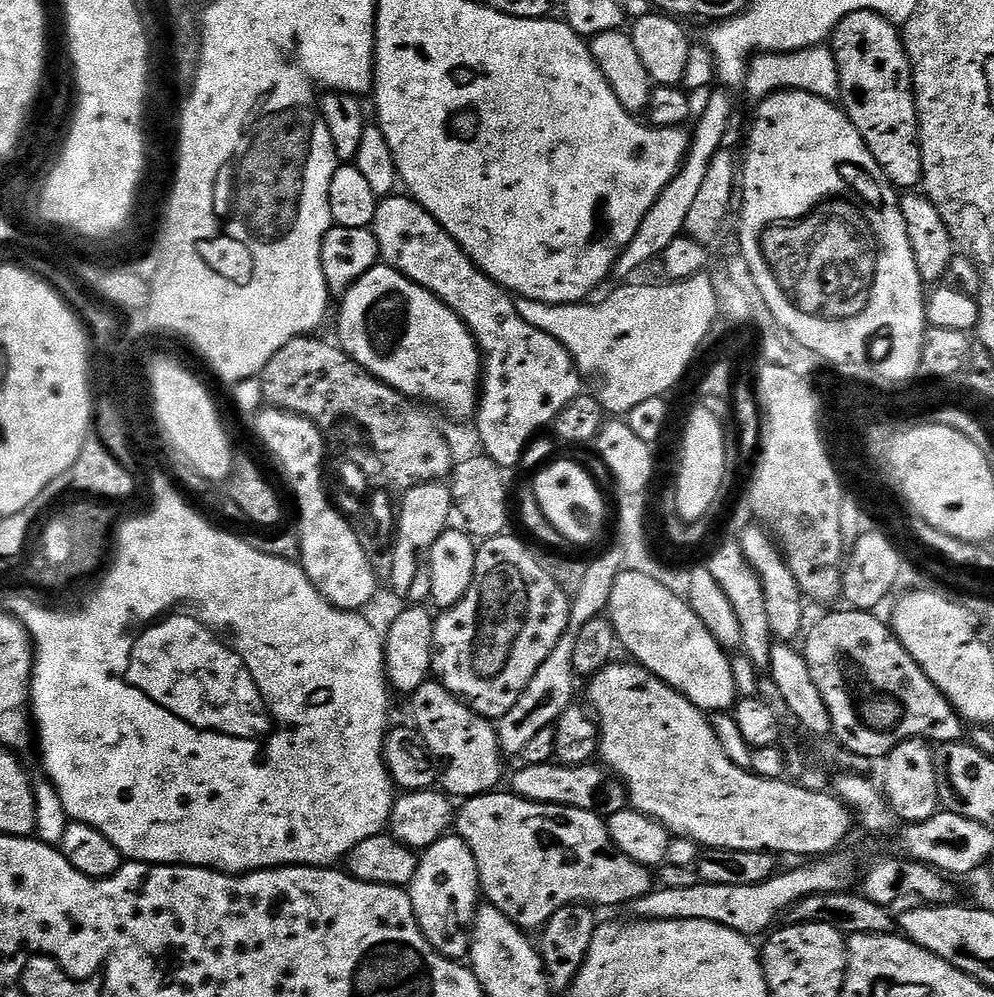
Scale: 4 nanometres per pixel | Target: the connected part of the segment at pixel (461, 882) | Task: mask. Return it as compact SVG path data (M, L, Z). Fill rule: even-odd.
M449 834L430 845L420 856L408 893L416 921L427 941L444 957L463 961L471 951L471 927L480 900L480 875L473 851L460 836Z

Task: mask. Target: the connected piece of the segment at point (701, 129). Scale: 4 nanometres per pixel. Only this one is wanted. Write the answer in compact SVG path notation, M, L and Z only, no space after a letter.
M716 88L709 93L710 98L706 104L706 108L703 110L700 120L695 128L692 130L690 141L688 145L688 153L684 157L684 162L681 164L681 168L677 172L675 178L666 186L662 194L655 200L654 206L650 208L647 212L646 218L642 220L642 225L640 225L638 234L628 243L626 250L619 256L616 260L616 267L614 269L615 275L628 276L624 278L632 278L636 271L638 271L642 266L646 265L648 262L654 261L661 257L661 254L672 244L674 239L683 235L685 231L686 218L688 218L688 213L699 193L702 183L708 173L708 168L710 167L710 162L712 162L714 156L717 152L725 145L726 140L724 140L727 132L730 120L732 118L732 112L734 106L732 104L732 95L727 89Z

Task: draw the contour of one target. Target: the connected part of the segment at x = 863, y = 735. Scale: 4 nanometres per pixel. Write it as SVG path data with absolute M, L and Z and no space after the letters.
M843 611L822 617L809 634L808 641L802 644L810 674L814 674L814 682L818 682L822 698L826 698L826 710L830 710L835 739L840 739L839 747L876 762L887 758L907 740L927 740L936 746L963 741L965 721L953 710L952 703L941 694L938 686L926 678L918 662L910 658L891 627L872 612Z

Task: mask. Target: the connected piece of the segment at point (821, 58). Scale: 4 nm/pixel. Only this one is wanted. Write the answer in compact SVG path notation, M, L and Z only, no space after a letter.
M828 46L803 48L797 52L761 52L753 56L749 63L747 88L748 96L753 102L765 100L776 92L809 92L815 96L821 96L823 100L835 101L840 96L840 74L836 65L836 56Z

